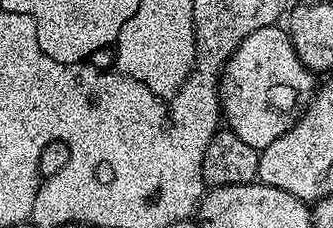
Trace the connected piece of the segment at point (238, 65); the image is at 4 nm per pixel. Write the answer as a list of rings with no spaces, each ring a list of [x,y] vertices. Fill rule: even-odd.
[[[278,25],[261,27],[256,29],[256,33],[244,37],[244,41],[230,54],[221,75],[218,76],[218,102],[225,122],[226,119],[230,122],[227,123],[229,130],[234,131],[240,141],[259,149],[272,145],[276,137],[292,129],[292,125],[314,98],[316,90],[315,72],[307,69],[304,61],[300,61],[300,57],[296,55],[296,49],[292,49],[289,30],[282,28],[281,31],[280,28]]]

